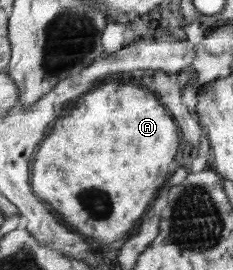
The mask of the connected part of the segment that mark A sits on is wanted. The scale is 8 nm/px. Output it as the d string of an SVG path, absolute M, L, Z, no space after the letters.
M109 83L93 88L91 93L82 95L73 105L69 115L56 119L33 157L32 189L35 195L61 213L67 223L75 225L79 233L101 239L102 243L127 239L171 175L169 167L181 145L180 125L166 106L161 105L155 91L133 85Z

